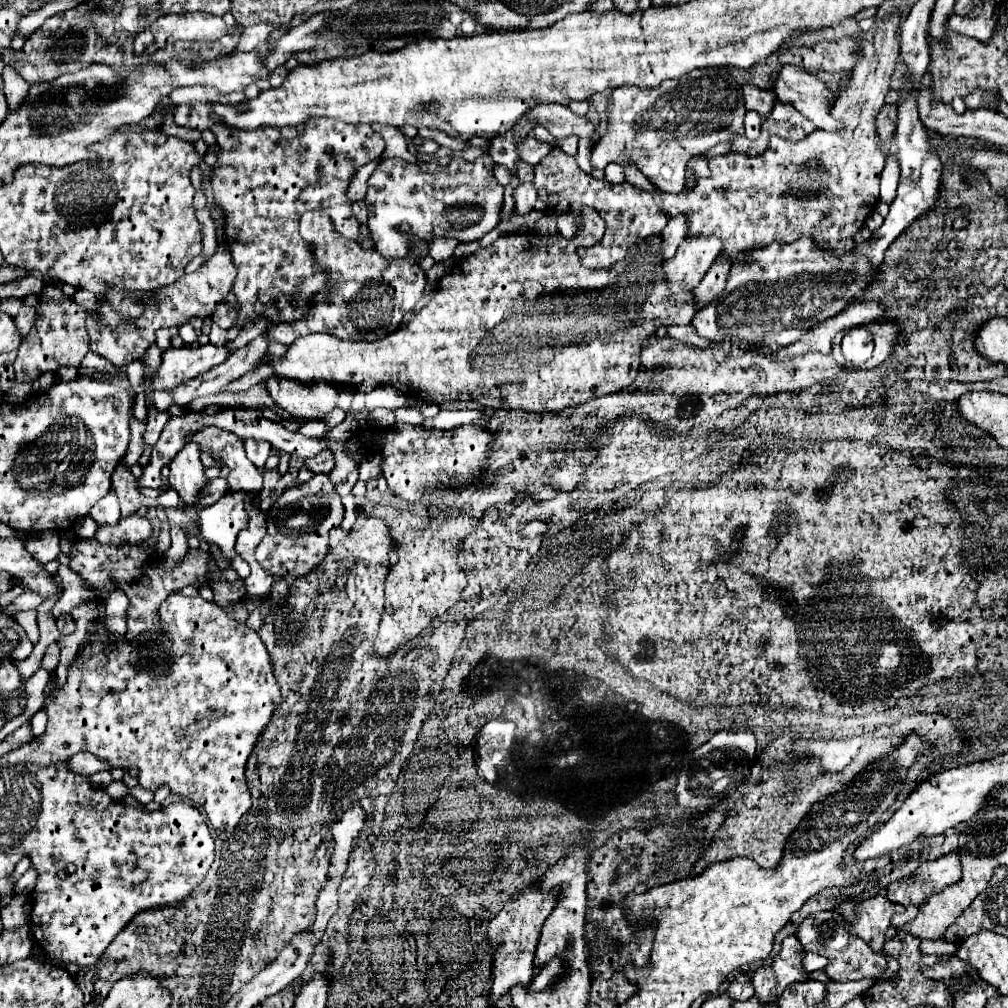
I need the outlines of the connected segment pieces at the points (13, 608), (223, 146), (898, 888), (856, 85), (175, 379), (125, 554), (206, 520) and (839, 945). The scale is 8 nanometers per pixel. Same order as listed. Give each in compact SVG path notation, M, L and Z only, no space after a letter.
M25 588L25 592L23 592L21 596L17 596L11 604L7 604L7 606L3 608L3 614L13 616L13 614L17 614L17 612L21 612L21 610L35 610L41 602L43 602L43 598L39 598L35 592L31 592L29 588Z
M203 102L177 106L173 116L179 126L215 126L213 132L219 146L217 164L211 166L211 188L215 204L225 216L225 244L235 260L237 278L231 292L211 318L221 328L245 324L257 316L267 316L273 322L293 322L295 318L301 318L303 310L307 310L307 302L311 302L311 294L323 286L323 268L313 260L313 254L303 244L299 234L299 218L307 210L321 210L321 202L349 202L345 190L351 176L359 166L381 156L385 150L383 138L371 126L347 126L345 122L331 122L329 118L315 118L315 122L307 122L305 132L293 140L285 140L281 132L271 130L271 126L239 134L239 130L219 126L211 106Z
M947 854L933 862L923 862L911 876L891 882L887 886L887 898L903 906L921 906L925 900L943 888L961 880L959 854Z
M893 14L887 22L879 24L875 34L875 60L861 58L853 72L847 90L837 98L831 108L831 116L843 124L841 130L827 132L815 130L799 142L789 142L781 136L771 136L769 146L759 156L745 156L731 152L727 156L713 156L709 160L709 178L699 178L695 188L683 188L677 194L657 190L663 210L669 216L687 216L689 234L717 236L723 240L719 256L735 260L739 254L749 254L757 246L771 244L779 234L801 234L809 236L815 246L829 248L833 254L847 254L853 250L853 236L865 226L865 220L879 198L879 174L885 166L885 156L875 142L875 114L885 104L885 94L889 92L889 78L899 58L897 42L899 16Z
M205 344L197 348L189 348L189 346L169 348L163 352L163 364L159 366L159 370L151 374L147 386L153 390L173 388L179 382L191 380L211 370L219 362L225 362L227 356L229 356L229 350L225 346L217 348L213 344Z
M157 532L153 536L135 546L103 546L95 538L91 540L77 540L71 552L71 570L75 570L81 578L85 578L101 598L107 596L109 590L121 588L131 600L129 612L127 612L127 640L133 640L135 636L149 632L149 630L159 630L159 606L161 602L175 590L195 584L205 582L205 572L207 572L207 562L213 560L209 552L201 550L189 550L189 554L183 558L181 566L177 568L163 568L157 562L157 554L153 554L153 546L157 542Z
M225 494L219 502L207 506L199 518L203 540L215 544L229 562L237 556L235 540L239 530L247 526L247 520L241 516L243 496L245 494Z
M827 910L819 912L815 916L809 916L803 920L803 924L797 930L797 938L803 944L805 952L817 952L829 960L829 966L825 968L825 974L835 982L847 982L847 980L861 980L861 978L877 978L887 980L883 974L887 970L887 960L881 954L875 954L867 942L863 942L859 936L851 934L851 926L843 920L839 912Z

